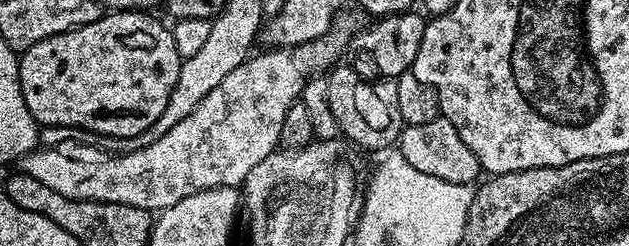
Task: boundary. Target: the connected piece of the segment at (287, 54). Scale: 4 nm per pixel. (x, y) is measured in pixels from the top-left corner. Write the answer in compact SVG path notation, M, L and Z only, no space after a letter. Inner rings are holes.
M338 21L326 35L315 41L288 49L265 49L262 55L254 54L243 65L239 65L239 69L227 73L227 77L223 77L223 81L219 81L219 85L215 85L215 89L211 89L211 93L207 93L207 97L203 97L203 101L199 101L199 105L195 105L195 109L191 109L191 113L187 113L179 125L167 129L163 137L151 141L146 147L134 151L122 150L121 155L109 155L106 159L81 159L78 163L57 147L34 149L19 160L20 170L35 177L35 181L40 181L42 185L55 189L55 193L63 193L63 197L135 205L150 213L166 211L171 205L183 201L183 197L191 197L200 191L240 188L247 173L251 173L251 169L255 169L263 157L278 150L281 142L279 129L283 129L287 109L300 100L305 81L328 72L340 60L337 58L346 54L354 34L354 28L349 28L344 21Z

